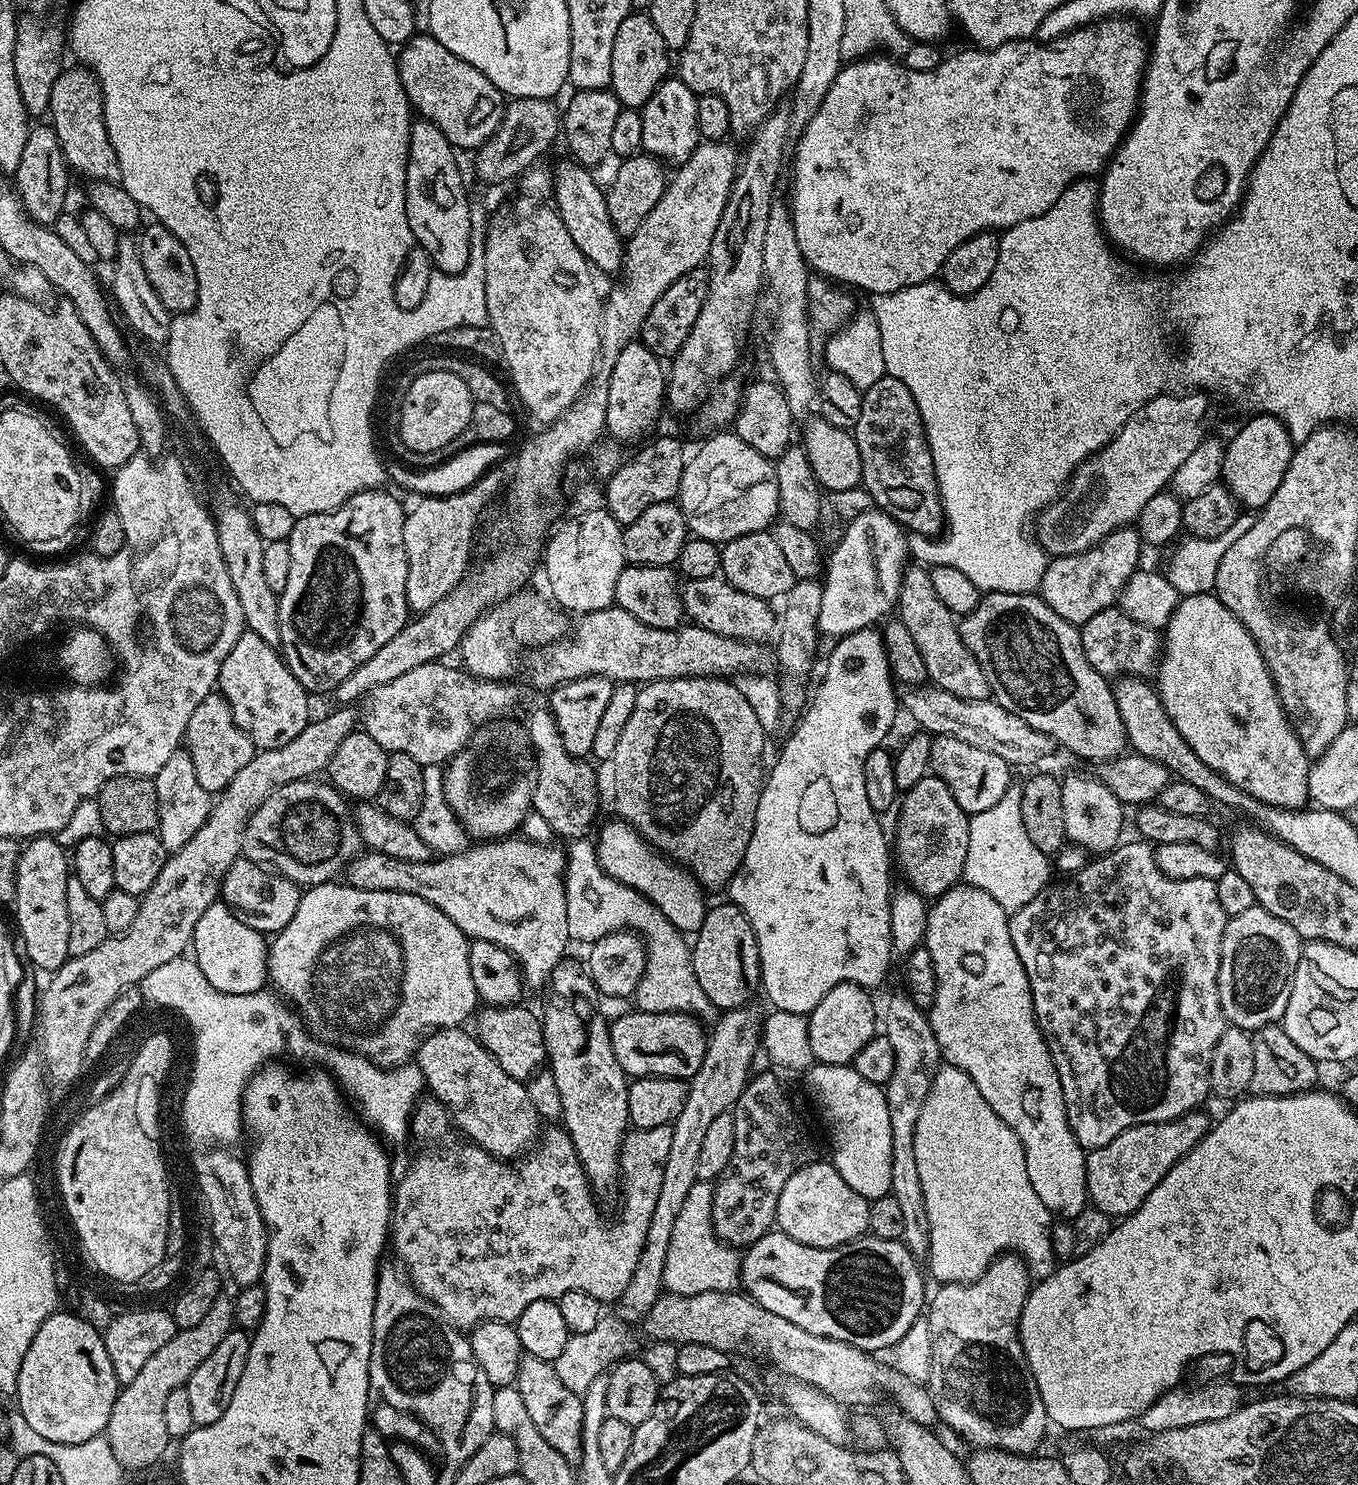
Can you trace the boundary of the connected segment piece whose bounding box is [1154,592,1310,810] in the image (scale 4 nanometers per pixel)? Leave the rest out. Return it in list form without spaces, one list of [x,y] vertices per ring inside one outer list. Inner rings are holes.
[[[1212,592],[1185,596],[1174,610],[1167,628],[1163,629],[1162,632],[1162,655],[1154,684],[1160,693],[1160,700],[1164,704],[1170,722],[1174,722],[1178,734],[1182,734],[1182,738],[1186,738],[1190,750],[1194,750],[1194,754],[1198,754],[1198,758],[1202,758],[1202,762],[1206,762],[1206,766],[1210,766],[1210,770],[1222,774],[1222,778],[1226,778],[1226,782],[1234,782],[1234,786],[1238,786],[1238,790],[1246,790],[1246,794],[1250,794],[1270,806],[1299,810],[1309,803],[1308,769],[1310,757],[1306,754],[1300,739],[1296,737],[1296,731],[1292,728],[1292,723],[1288,721],[1287,714],[1284,713],[1284,707],[1276,693],[1276,683],[1272,681],[1270,670],[1266,666],[1254,638],[1246,630],[1246,626],[1242,626],[1242,622],[1238,622],[1238,618],[1234,618],[1234,614],[1230,614],[1230,610],[1226,610],[1224,603]]]

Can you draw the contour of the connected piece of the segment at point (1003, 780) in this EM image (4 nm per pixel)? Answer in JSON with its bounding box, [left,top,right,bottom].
[930,736,1014,814]

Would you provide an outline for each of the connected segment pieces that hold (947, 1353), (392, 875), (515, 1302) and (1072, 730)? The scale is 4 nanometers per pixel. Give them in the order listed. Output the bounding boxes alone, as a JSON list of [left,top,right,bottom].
[[926,1254,1050,1456],[346,838,570,990],[390,1124,673,1330],[958,592,1128,762]]

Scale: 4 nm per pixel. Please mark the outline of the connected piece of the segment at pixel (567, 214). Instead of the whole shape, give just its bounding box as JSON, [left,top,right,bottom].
[550,162,626,273]

